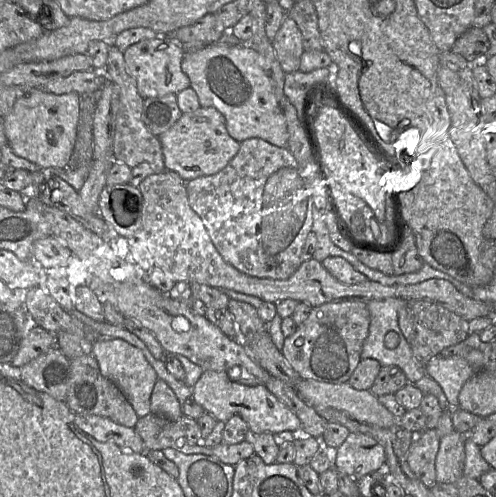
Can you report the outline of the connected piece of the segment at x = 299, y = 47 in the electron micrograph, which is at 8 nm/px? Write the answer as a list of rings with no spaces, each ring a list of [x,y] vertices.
[[[289,17],[282,23],[273,39],[277,58],[285,74],[299,71],[303,47],[303,37],[297,24]]]

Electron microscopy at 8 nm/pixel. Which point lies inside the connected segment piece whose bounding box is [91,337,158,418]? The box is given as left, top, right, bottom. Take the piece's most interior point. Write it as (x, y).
(125, 365)

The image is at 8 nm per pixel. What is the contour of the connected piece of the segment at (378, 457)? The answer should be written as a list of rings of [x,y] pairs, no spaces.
[[[351,433],[333,452],[333,465],[338,473],[354,479],[385,468],[386,455],[383,446],[373,437]]]

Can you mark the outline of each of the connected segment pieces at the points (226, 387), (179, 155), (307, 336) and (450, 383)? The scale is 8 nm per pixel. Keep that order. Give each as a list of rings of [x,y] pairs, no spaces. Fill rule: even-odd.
[[[206,370],[192,388],[193,399],[203,407],[205,412],[211,414],[217,421],[226,422],[232,416],[240,416],[249,426],[249,430],[255,433],[276,434],[291,431],[300,434],[301,422],[297,415],[272,394],[265,385],[248,386],[232,381],[224,371]]]
[[[199,108],[181,118],[160,137],[165,171],[176,174],[185,186],[198,178],[223,170],[240,150],[228,133],[224,116],[215,108]]]
[[[346,297],[313,307],[295,333],[285,337],[281,352],[302,379],[348,382],[361,360],[362,345],[368,335],[370,316],[367,301]]]
[[[435,356],[423,367],[426,375],[441,386],[446,395],[448,406],[451,409],[457,409],[462,387],[474,375],[467,360],[459,356],[447,358]]]

